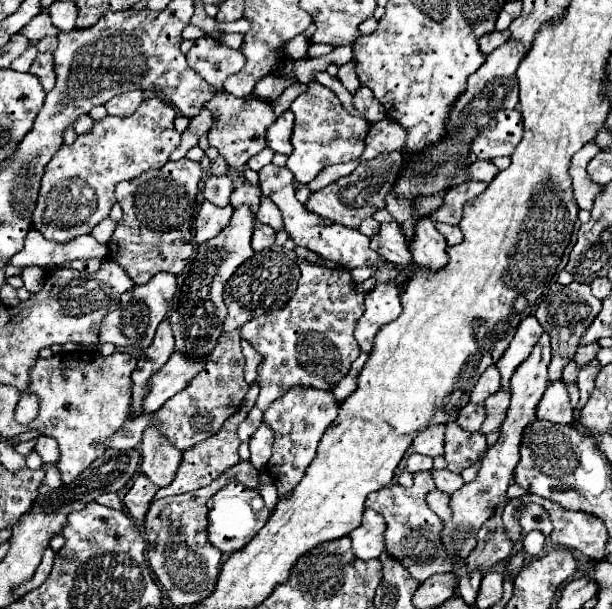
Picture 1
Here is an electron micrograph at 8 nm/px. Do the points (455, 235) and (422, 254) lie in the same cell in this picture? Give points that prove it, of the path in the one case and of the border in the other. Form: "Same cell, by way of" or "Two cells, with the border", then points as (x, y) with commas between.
Two cells, with the border (434, 223), (435, 228), (437, 228), (437, 230), (441, 234), (443, 234), (443, 236), (445, 236), (448, 247)

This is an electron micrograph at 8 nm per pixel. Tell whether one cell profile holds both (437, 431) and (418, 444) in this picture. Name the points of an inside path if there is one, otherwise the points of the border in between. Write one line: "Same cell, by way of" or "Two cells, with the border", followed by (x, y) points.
Same cell, by way of (431, 442)

